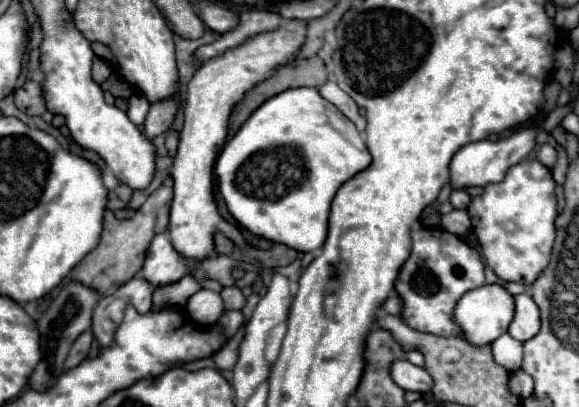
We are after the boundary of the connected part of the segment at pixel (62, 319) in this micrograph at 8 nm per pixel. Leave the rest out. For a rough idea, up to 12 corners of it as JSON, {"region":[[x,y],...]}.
{"region":[[69,283],[37,321],[43,359],[29,389],[49,391],[99,295]]}

